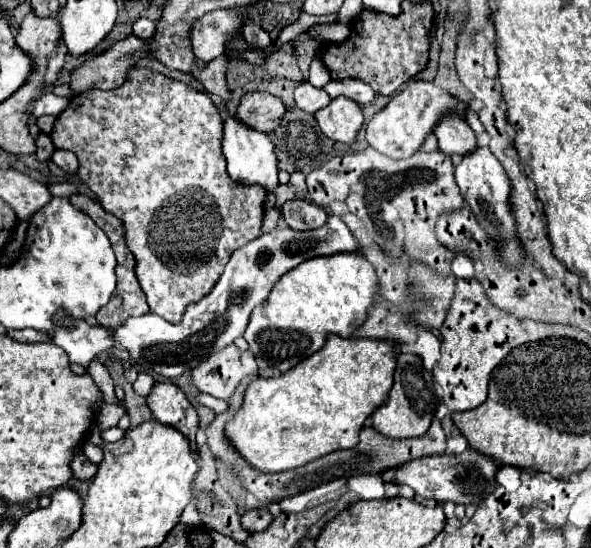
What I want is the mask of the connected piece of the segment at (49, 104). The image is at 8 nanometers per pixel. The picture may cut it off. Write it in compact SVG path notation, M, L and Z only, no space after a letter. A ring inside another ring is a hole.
M44 93L42 97L38 97L32 103L30 115L36 119L42 115L60 115L64 111L64 107L68 107L68 101L70 99L66 99L66 97L58 97L54 93Z

